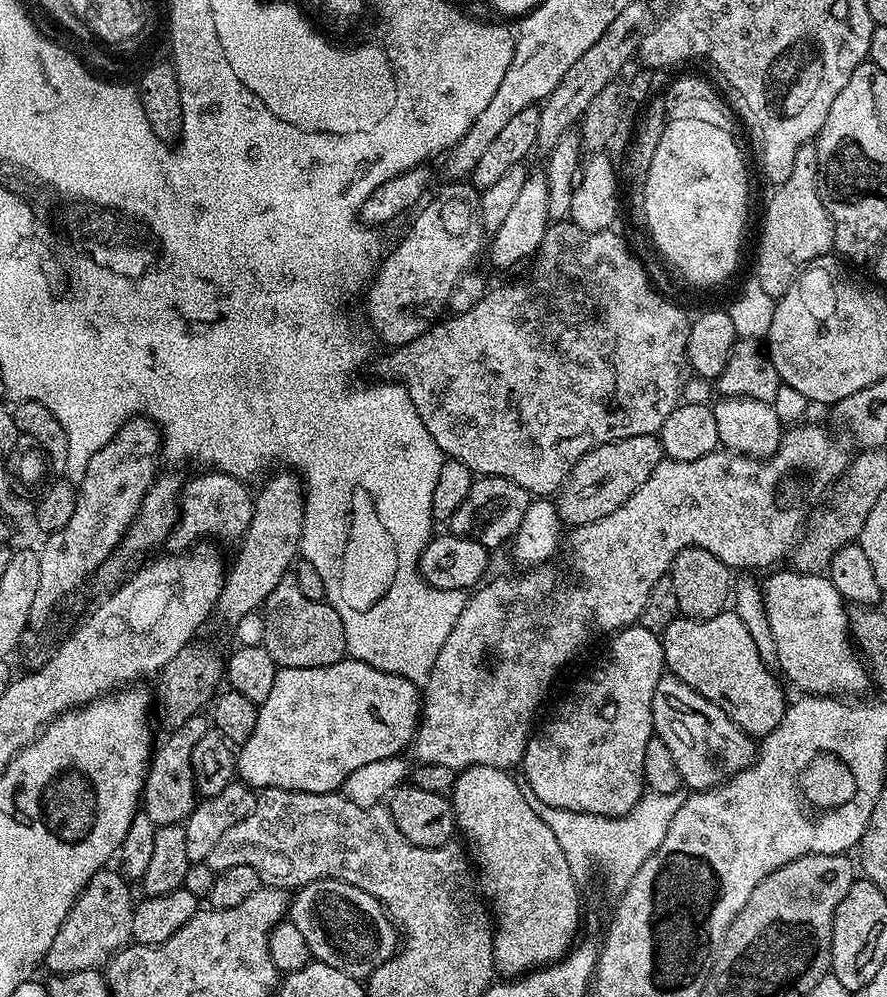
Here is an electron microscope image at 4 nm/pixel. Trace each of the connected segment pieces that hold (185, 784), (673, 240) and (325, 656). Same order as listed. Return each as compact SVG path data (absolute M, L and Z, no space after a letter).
M197 714L182 722L182 726L171 729L164 740L164 745L157 747L148 761L148 773L144 779L142 793L142 812L149 816L150 822L162 824L183 824L189 814L196 808L198 793L194 786L192 755L198 738L210 731L210 720L207 715Z
M669 119L662 142L654 150L648 177L644 179L644 216L657 250L686 283L700 288L730 279L740 260L740 239L748 216L748 172L744 169L744 156L731 134L729 129L719 129L697 119Z
M295 575L284 576L262 605L265 650L280 668L321 668L348 656L346 630L338 610L324 600L311 600L298 590Z

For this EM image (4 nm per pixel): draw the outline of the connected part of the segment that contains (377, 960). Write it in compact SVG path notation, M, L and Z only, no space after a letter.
M315 880L299 889L290 900L290 919L298 926L302 938L306 938L309 953L319 963L334 966L334 970L342 970L358 981L371 976L375 968L392 959L398 951L398 929L380 900L341 880Z

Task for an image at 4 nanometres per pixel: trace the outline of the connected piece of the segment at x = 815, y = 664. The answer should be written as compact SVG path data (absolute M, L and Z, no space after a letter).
M773 571L768 581L763 581L766 618L770 618L770 634L778 645L778 668L789 685L801 688L801 693L809 696L835 696L837 698L856 698L870 688L870 672L865 661L854 647L851 632L848 631L848 608L846 601L834 590L827 575L815 572Z

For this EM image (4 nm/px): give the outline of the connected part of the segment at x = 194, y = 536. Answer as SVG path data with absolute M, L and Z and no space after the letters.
M204 470L201 476L193 478L189 484L185 483L180 489L180 515L176 522L176 527L172 530L172 535L168 537L167 547L172 550L187 550L193 544L203 541L205 538L216 538L212 536L225 536L233 542L239 541L243 537L244 531L250 526L252 517L253 493L248 493L248 484L239 480L236 476L231 476L225 472L215 470Z

